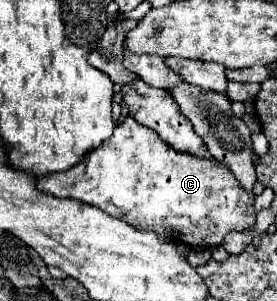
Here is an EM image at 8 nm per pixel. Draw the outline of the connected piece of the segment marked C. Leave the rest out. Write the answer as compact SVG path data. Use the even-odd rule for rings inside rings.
M125 116L123 124L115 126L113 136L99 150L89 152L71 170L37 178L37 190L57 198L73 198L97 206L103 212L125 220L137 230L149 230L165 238L175 238L175 242L187 244L191 248L219 246L229 232L251 228L257 214L253 208L255 194L243 190L223 162L215 158L191 156L187 152L175 152L175 148L167 146L153 130L137 124L131 116Z

